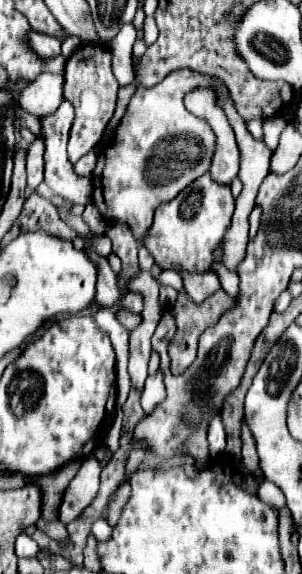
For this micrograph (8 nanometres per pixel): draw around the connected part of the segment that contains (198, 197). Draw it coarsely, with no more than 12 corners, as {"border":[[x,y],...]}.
{"border":[[205,173],[157,209],[161,269],[205,273],[231,225],[231,187]]}

